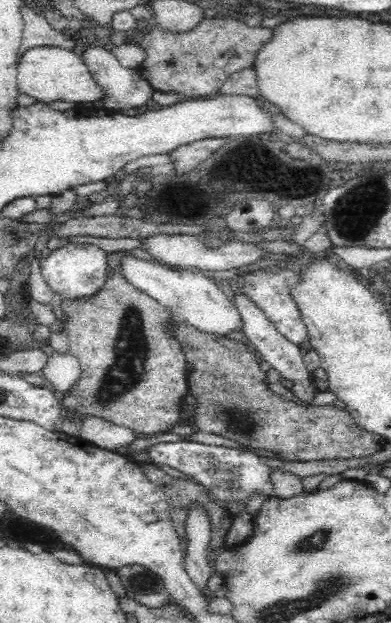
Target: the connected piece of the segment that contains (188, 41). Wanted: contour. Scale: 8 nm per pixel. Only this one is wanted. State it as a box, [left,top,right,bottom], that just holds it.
[136,18,275,99]

